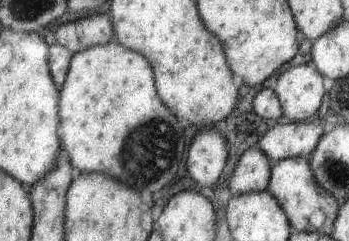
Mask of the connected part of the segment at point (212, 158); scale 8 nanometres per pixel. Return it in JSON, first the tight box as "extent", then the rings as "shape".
{"extent":[186,127,227,187],"shape":[[[203,127],[194,134],[188,147],[186,171],[196,183],[204,187],[211,186],[220,177],[227,155],[226,139],[216,128]]]}

